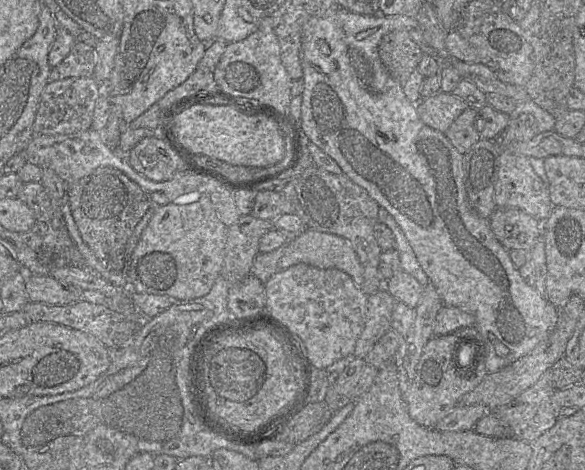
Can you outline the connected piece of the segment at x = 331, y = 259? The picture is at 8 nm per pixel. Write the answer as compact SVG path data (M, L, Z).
M307 228L292 241L287 241L285 251L278 262L278 270L284 270L299 263L308 264L318 269L339 269L347 273L358 287L364 281L363 267L351 243L334 234Z

